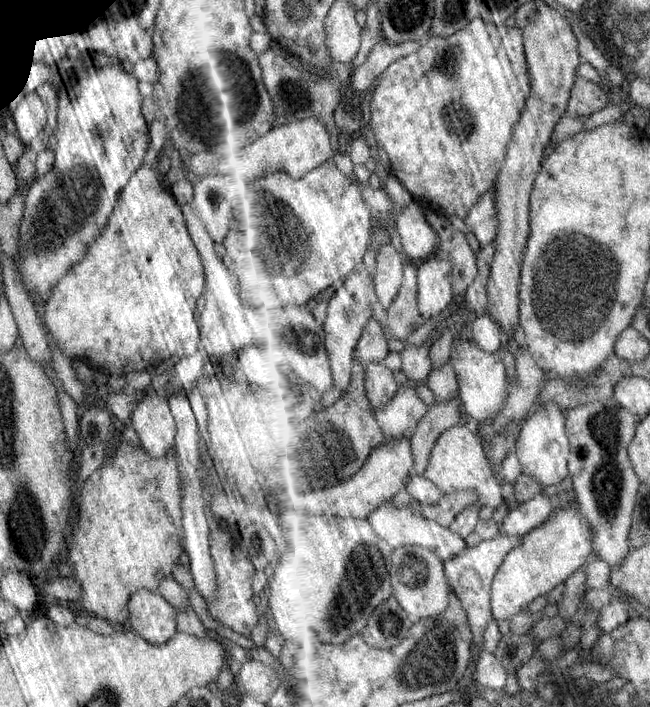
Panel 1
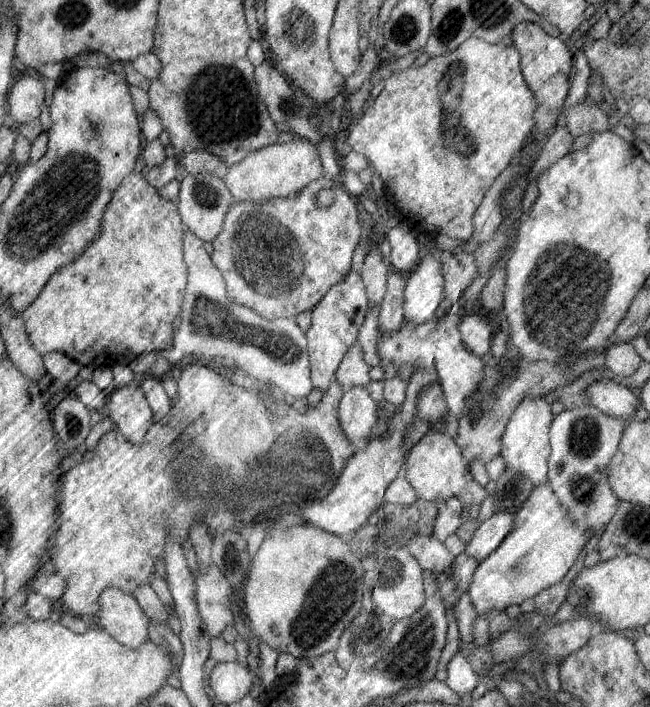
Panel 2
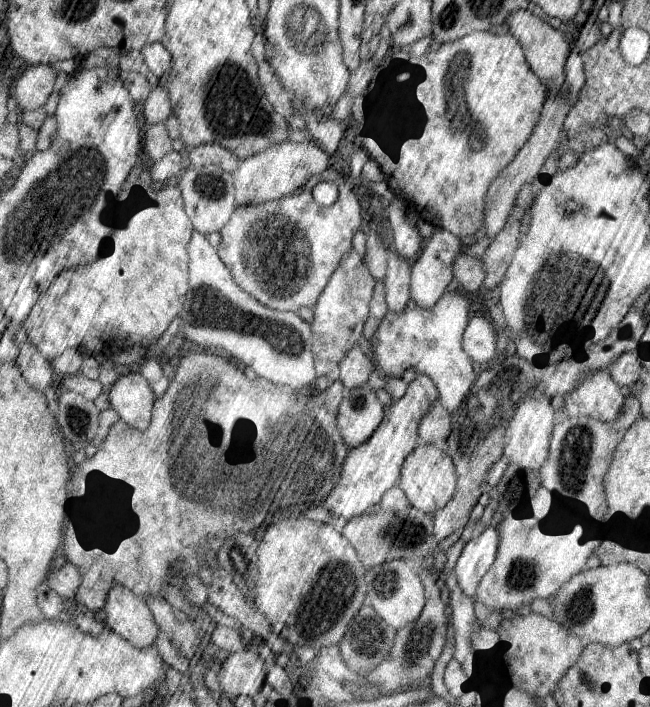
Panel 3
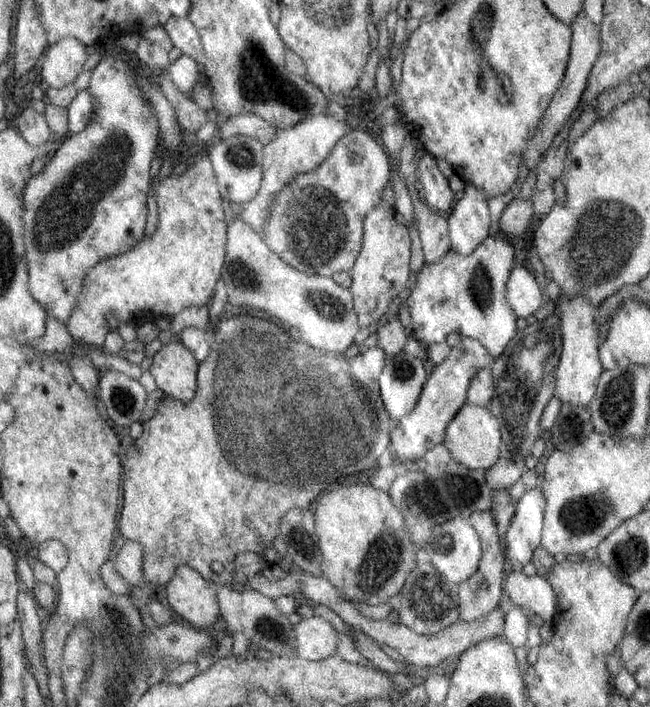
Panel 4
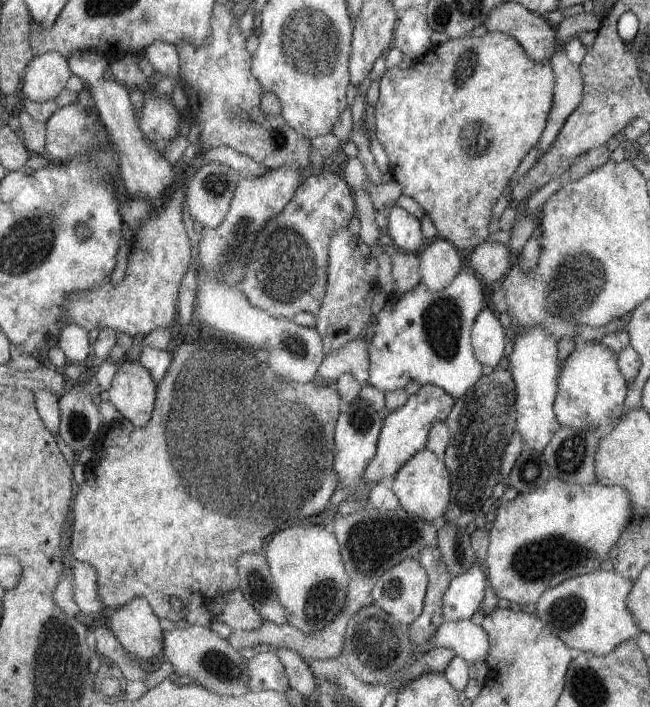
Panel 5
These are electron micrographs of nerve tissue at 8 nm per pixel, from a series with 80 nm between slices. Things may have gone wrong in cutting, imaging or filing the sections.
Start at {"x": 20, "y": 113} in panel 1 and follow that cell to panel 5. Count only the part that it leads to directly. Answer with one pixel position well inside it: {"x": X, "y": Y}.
{"x": 47, "y": 76}

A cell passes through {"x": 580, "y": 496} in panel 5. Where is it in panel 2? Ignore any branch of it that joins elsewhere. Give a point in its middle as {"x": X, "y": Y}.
{"x": 542, "y": 546}

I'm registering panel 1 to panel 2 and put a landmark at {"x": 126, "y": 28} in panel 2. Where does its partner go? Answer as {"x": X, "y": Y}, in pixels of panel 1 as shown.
{"x": 130, "y": 34}

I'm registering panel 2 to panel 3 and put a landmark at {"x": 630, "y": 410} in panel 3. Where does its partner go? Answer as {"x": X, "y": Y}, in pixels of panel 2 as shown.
{"x": 633, "y": 402}

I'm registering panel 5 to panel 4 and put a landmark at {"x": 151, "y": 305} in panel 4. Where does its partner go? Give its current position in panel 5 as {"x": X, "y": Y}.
{"x": 112, "y": 329}

